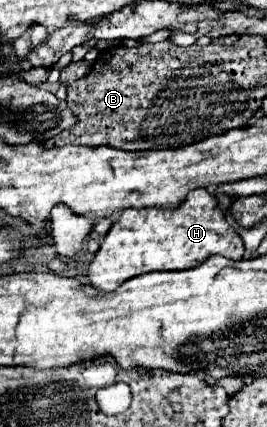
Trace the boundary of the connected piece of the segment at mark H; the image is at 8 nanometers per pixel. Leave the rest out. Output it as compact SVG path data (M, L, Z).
M196 189L188 193L180 209L124 209L88 265L86 277L94 289L114 291L134 275L188 269L200 265L210 255L242 259L244 243L226 223L218 199L208 189Z

